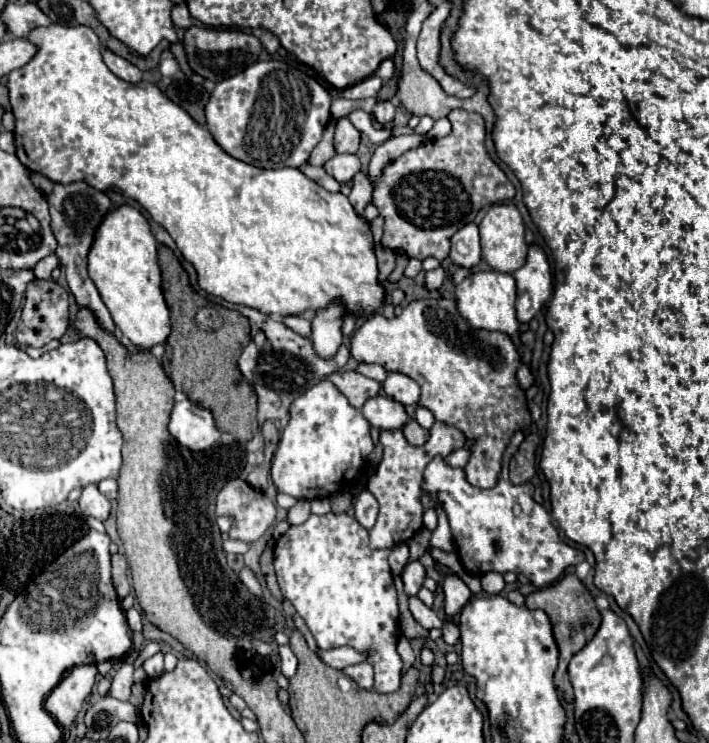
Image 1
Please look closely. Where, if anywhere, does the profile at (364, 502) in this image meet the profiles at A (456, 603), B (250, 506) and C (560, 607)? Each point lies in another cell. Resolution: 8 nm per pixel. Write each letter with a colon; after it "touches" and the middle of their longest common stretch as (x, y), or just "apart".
A: apart
B: apart
C: apart

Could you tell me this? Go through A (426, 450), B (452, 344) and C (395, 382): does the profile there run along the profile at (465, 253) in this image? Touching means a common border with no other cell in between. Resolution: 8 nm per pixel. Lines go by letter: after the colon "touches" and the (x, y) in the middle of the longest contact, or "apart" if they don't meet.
A: apart
B: apart
C: apart

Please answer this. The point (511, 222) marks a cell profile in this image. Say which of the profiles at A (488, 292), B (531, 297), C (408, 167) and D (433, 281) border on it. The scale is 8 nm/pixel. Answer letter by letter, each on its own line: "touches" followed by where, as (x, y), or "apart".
A: touches (501, 271)
B: touches (524, 263)
C: touches (498, 203)
D: apart

